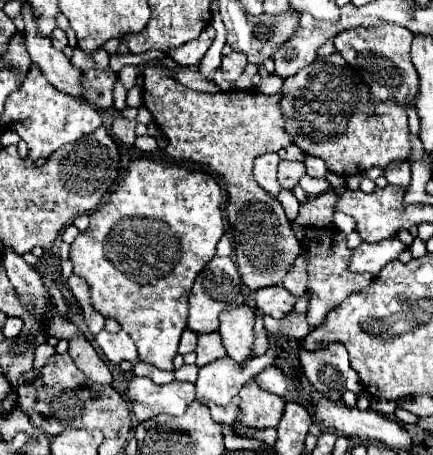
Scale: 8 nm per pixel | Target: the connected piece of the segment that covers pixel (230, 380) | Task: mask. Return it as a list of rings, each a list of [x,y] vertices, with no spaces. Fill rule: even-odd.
[[[279,336],[269,338],[269,350],[267,354],[249,360],[243,368],[239,368],[231,358],[223,358],[217,362],[211,362],[209,366],[203,366],[199,370],[199,378],[195,382],[197,386],[197,398],[209,400],[219,406],[227,406],[235,394],[239,394],[241,386],[257,376],[265,368],[275,366],[277,360],[277,348]]]

